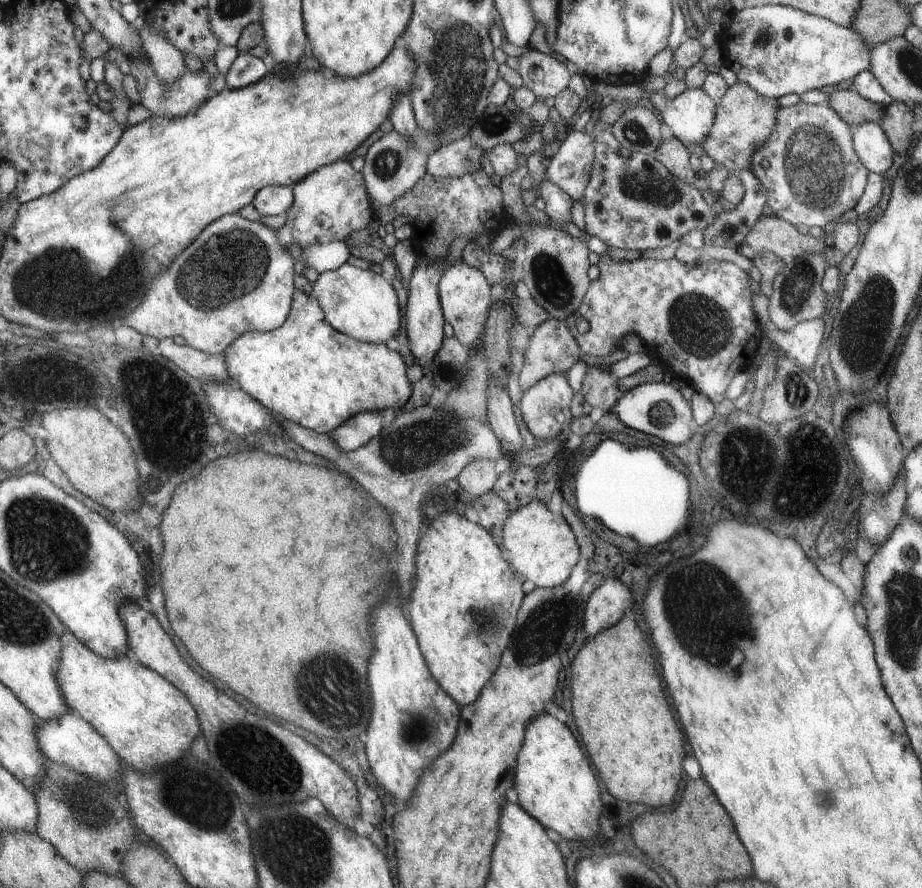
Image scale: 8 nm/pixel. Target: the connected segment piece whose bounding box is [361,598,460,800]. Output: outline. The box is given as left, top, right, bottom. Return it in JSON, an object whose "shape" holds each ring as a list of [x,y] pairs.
{"shape":[[[397,598],[373,608],[371,632],[375,644],[373,660],[369,660],[371,716],[361,737],[375,782],[389,796],[407,800],[429,760],[452,743],[460,720],[459,706],[429,672],[411,623],[403,618]]]}

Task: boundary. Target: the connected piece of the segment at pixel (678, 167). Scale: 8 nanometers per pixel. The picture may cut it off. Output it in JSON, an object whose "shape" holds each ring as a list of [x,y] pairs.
{"shape":[[[670,137],[663,140],[660,146],[653,151],[653,154],[661,164],[665,165],[673,176],[679,180],[684,181],[685,184],[691,185],[691,182],[695,180],[695,174],[689,166],[689,152],[687,148],[683,146],[682,142],[679,142],[677,138]]]}

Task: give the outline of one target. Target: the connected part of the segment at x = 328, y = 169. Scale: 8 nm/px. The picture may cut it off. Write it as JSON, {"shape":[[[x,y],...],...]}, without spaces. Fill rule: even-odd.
{"shape":[[[345,160],[321,166],[299,183],[291,185],[293,203],[285,210],[285,222],[275,229],[277,242],[288,248],[296,244],[301,249],[311,244],[343,241],[348,234],[367,227],[375,213],[369,206],[361,171],[356,172]]]}

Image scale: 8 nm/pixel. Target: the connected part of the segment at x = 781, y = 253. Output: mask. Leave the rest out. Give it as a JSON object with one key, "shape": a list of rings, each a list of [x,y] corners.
{"shape":[[[760,215],[753,223],[743,244],[752,248],[755,253],[772,252],[782,261],[825,250],[825,243],[821,238],[815,239],[807,233],[801,233],[800,229],[780,217],[765,215]]]}

